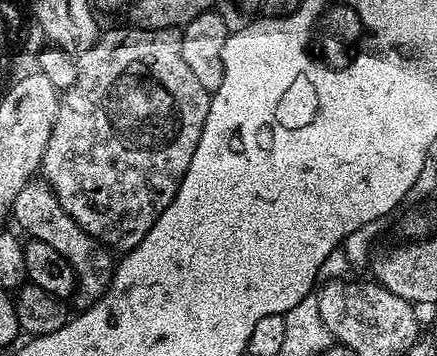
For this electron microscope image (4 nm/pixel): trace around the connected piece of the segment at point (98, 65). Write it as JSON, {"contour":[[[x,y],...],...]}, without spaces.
{"contour":[[[123,26],[124,28],[112,28],[103,33],[97,39],[94,46],[87,48],[85,52],[79,53],[76,60],[76,77],[72,80],[72,85],[66,87],[60,93],[60,105],[58,106],[58,118],[54,118],[54,130],[50,130],[50,142],[46,142],[46,154],[42,158],[40,167],[42,169],[43,179],[54,190],[58,202],[74,222],[86,234],[100,241],[101,244],[109,249],[127,250],[133,248],[158,222],[162,210],[170,206],[170,202],[178,194],[178,186],[194,158],[194,150],[198,150],[198,138],[202,138],[202,126],[206,126],[206,114],[210,110],[211,95],[198,82],[198,77],[186,66],[186,61],[182,59],[182,42],[180,41],[180,32],[174,28],[166,30],[146,30],[145,28],[133,28]]]}

